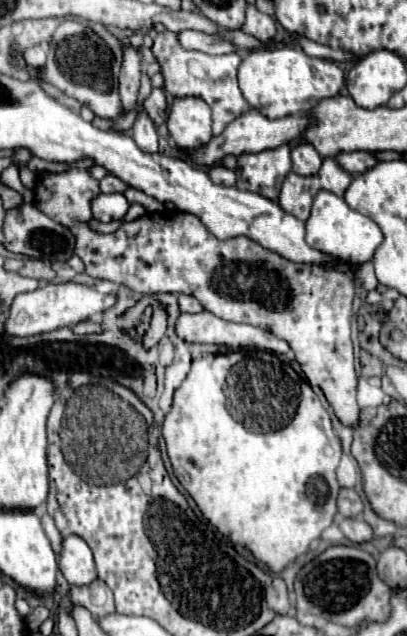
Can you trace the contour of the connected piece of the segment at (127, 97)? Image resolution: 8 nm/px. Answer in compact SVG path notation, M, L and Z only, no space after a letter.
M127 44L123 68L121 68L121 74L119 74L119 96L121 96L123 112L131 112L135 108L137 92L139 92L139 80L141 80L139 54L133 50L131 44Z

